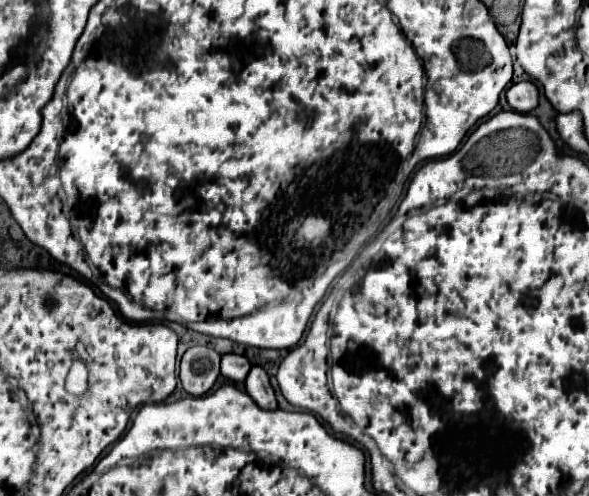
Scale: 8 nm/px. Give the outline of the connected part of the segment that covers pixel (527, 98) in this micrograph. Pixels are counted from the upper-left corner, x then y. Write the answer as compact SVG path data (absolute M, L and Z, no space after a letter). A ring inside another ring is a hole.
M522 81L506 91L506 99L514 111L528 113L538 107L538 87L532 81Z

